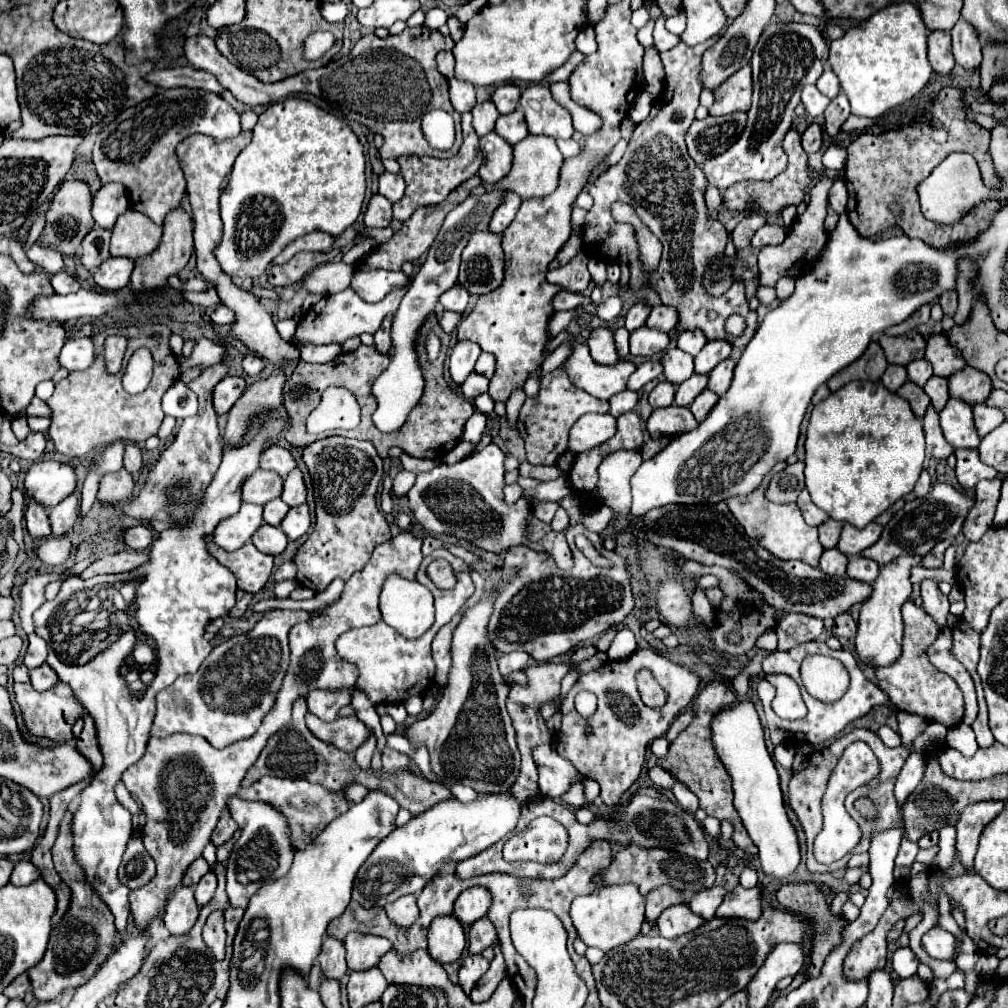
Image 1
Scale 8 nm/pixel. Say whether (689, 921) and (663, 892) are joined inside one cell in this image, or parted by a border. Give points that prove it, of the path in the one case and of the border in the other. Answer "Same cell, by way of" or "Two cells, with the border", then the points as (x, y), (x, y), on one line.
Two cells, with the border (655, 927), (657, 925), (658, 916), (664, 910), (666, 910), (666, 908), (684, 903)

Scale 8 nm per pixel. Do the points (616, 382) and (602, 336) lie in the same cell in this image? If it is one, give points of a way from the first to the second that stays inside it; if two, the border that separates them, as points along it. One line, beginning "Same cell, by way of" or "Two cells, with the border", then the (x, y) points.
Two cells, with the border (586, 342), (589, 346), (591, 357), (594, 359), (594, 362), (597, 362), (599, 365), (613, 366), (619, 362), (619, 359)

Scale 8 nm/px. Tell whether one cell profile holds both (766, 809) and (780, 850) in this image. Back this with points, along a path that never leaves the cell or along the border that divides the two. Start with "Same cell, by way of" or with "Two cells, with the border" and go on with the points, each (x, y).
Same cell, by way of (776, 830)

